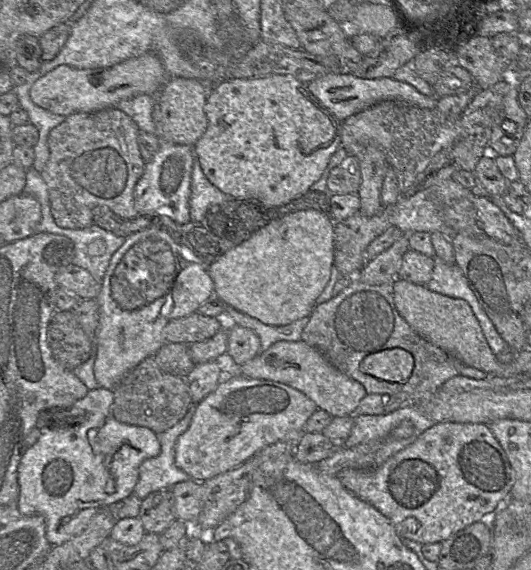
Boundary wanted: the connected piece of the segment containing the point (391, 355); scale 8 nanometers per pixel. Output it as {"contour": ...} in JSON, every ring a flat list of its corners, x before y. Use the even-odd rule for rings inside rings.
{"contour":[[393,348,370,354,361,367,369,376,373,375,384,382,396,384,396,389,387,392,387,395,399,397,407,403,405,382,411,377,414,364,411,353,401,348]]}

